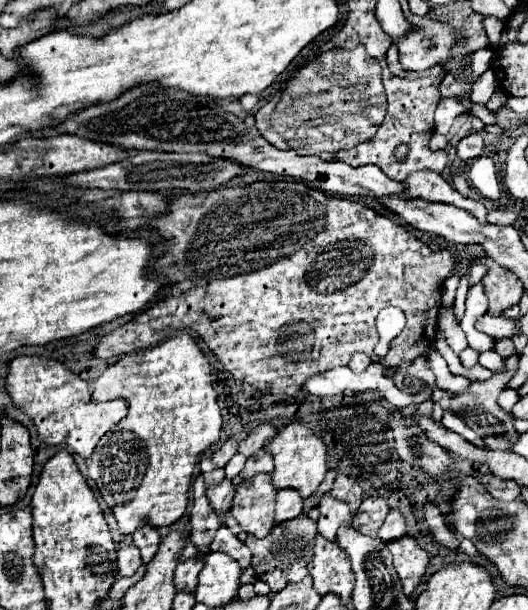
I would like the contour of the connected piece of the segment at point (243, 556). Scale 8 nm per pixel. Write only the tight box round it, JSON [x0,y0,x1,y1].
[210,525,252,569]

